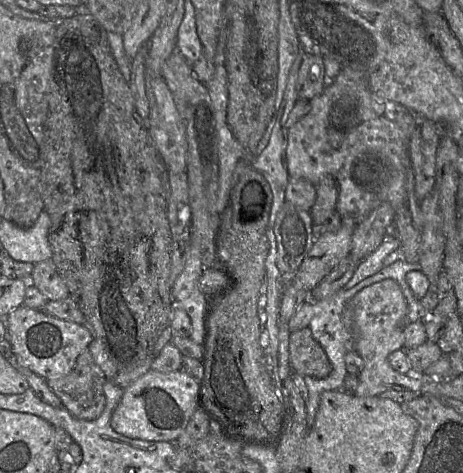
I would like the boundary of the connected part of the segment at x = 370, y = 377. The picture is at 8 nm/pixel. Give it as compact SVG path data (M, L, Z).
M384 279L359 291L351 300L351 304L354 321L355 351L364 362L363 370L359 374L358 384L353 394L357 397L373 397L387 390L408 390L419 395L431 394L439 397L439 380L434 380L433 377L426 374L422 376L416 376L411 372L409 374L401 374L395 371L388 361L390 353L403 348L405 341L403 334L405 328L404 319L408 306L400 285L392 279Z

